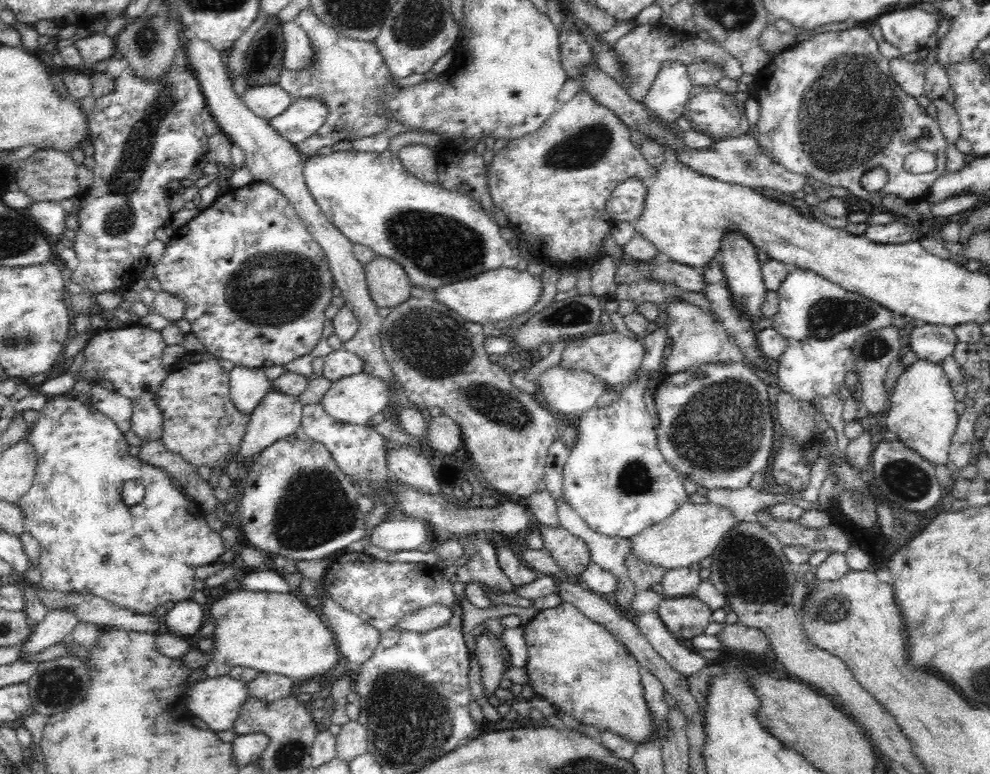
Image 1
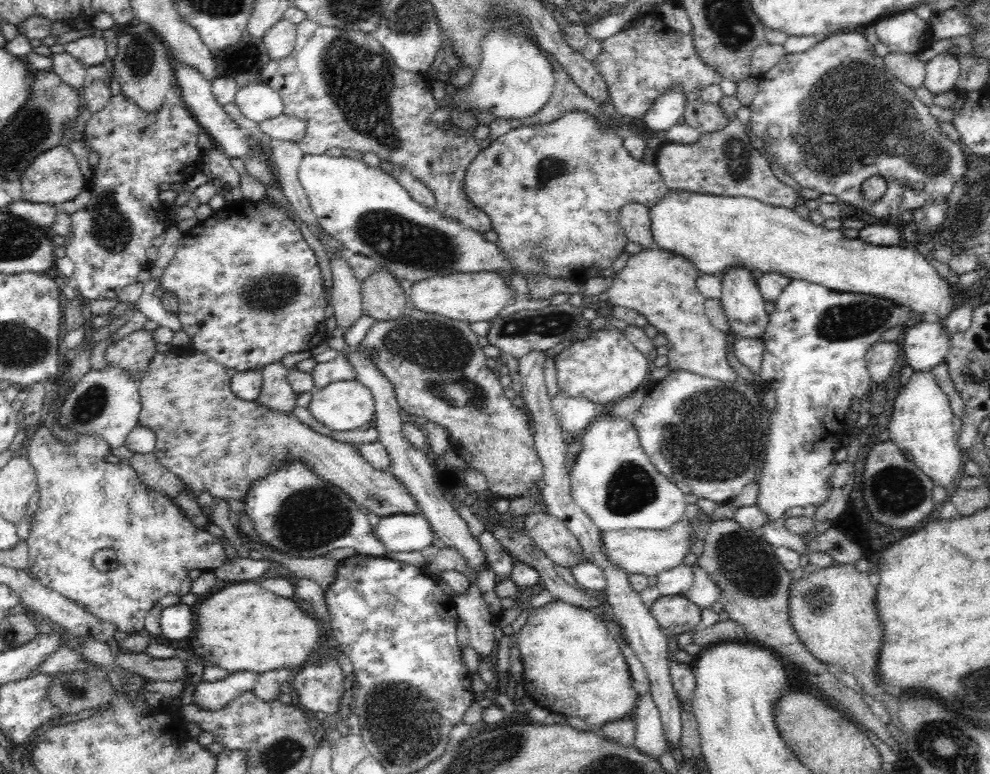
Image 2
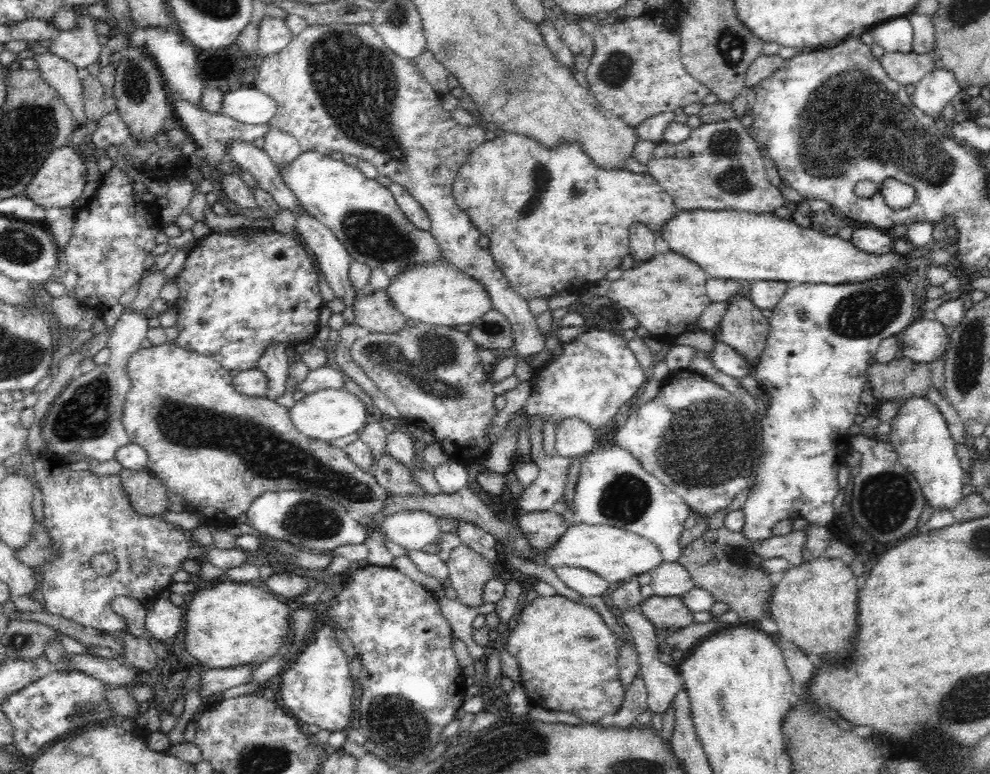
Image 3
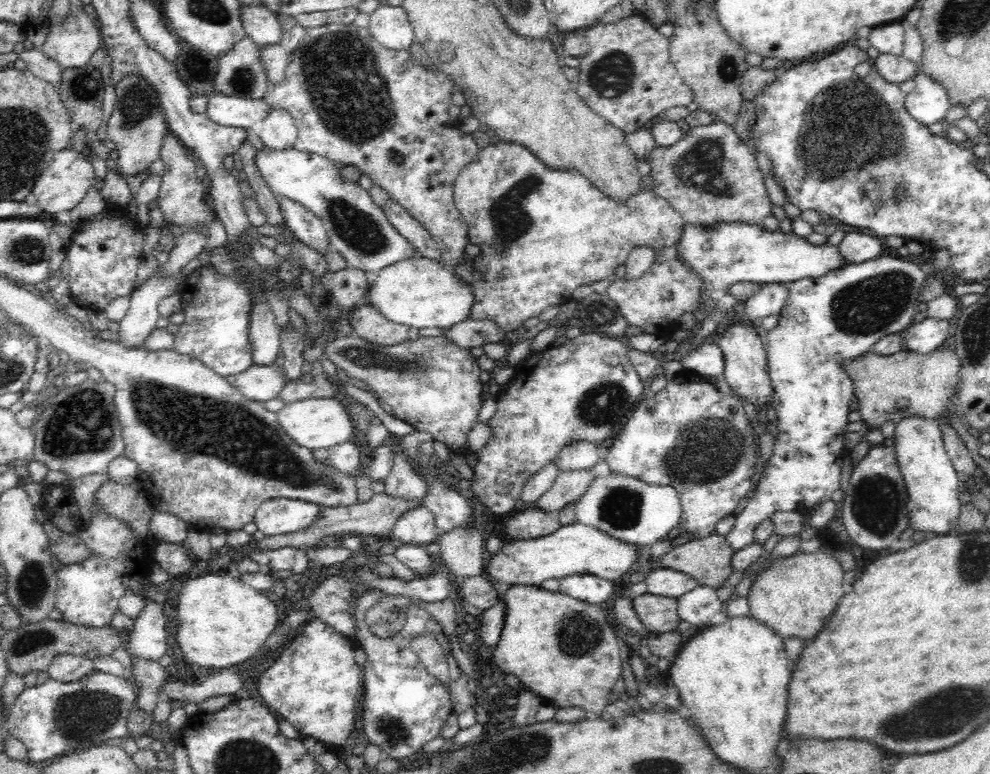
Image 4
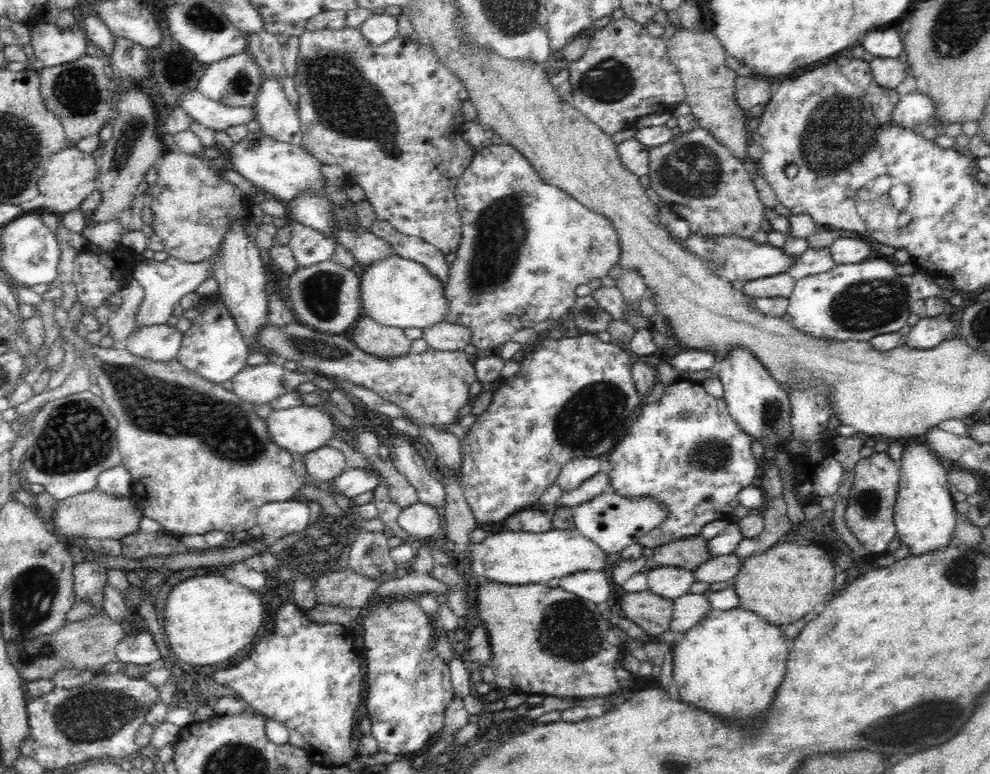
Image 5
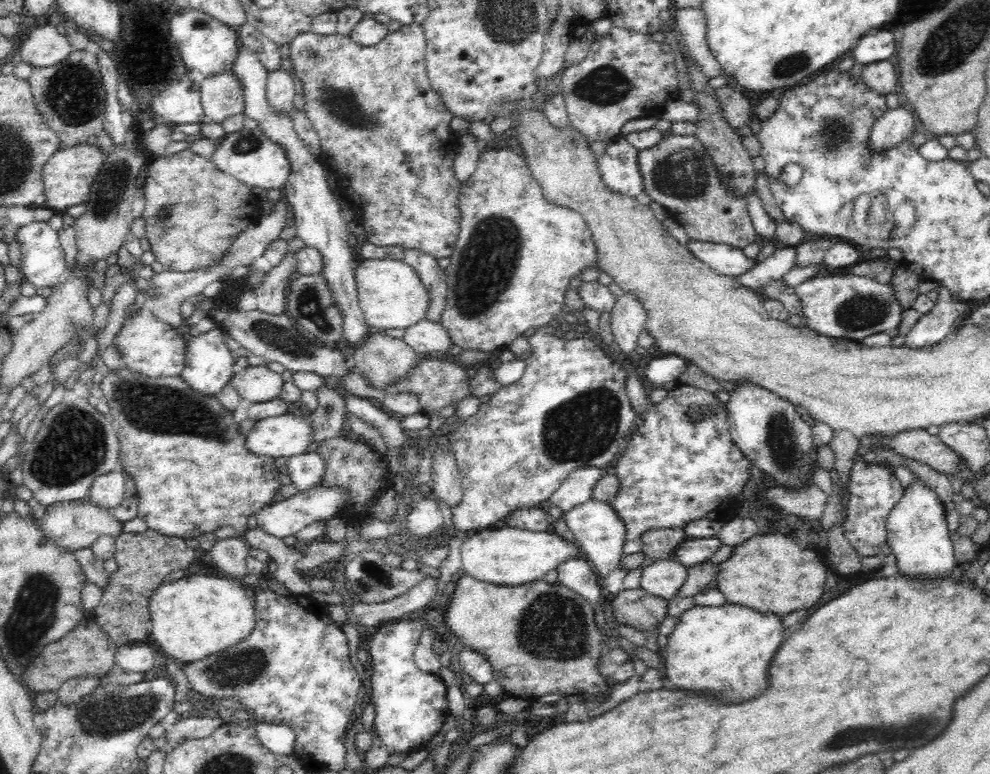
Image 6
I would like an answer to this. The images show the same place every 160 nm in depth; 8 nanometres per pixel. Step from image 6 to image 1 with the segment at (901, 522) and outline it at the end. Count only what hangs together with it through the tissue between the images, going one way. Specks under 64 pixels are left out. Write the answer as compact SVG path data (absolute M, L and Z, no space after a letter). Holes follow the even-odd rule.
M918 359L915 363L905 368L891 392L890 406L886 410L887 430L893 432L898 437L899 442L906 444L906 447L914 450L924 460L934 465L942 464L942 466L947 466L951 441L956 433L959 419L956 414L956 403L954 392L950 387L950 380L946 377L941 363Z

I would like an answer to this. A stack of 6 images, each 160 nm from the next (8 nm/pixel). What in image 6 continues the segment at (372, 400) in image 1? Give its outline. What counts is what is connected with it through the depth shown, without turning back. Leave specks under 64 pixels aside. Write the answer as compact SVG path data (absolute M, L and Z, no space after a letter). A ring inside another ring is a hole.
M289 413L256 421L255 426L247 432L246 449L254 455L270 456L274 459L302 455L312 443L311 434L314 432L312 427L312 423L304 420L302 416Z

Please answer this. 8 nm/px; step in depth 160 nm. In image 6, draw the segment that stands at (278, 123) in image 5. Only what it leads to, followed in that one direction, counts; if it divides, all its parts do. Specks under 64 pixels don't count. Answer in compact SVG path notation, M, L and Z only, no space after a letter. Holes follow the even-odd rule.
M282 68L269 73L266 80L266 99L276 113L290 113L296 92L294 75Z

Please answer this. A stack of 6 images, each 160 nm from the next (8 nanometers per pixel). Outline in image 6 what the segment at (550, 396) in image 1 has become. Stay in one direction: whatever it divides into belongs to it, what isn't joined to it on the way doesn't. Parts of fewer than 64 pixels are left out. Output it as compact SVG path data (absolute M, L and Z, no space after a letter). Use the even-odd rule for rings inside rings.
M584 466L572 470L568 478L562 482L549 501L564 513L592 499L593 486L607 470L594 466Z

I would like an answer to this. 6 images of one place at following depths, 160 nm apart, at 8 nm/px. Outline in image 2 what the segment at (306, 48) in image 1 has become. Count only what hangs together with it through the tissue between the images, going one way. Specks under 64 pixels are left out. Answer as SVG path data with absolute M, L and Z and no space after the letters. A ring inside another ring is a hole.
M283 18L263 36L263 46L272 60L286 58L294 50L297 26Z

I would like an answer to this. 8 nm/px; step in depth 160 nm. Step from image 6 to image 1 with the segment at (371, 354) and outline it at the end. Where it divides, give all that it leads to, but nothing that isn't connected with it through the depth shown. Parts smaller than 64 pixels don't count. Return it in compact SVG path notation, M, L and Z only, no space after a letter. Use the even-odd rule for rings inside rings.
M376 256L364 266L370 298L377 308L390 308L410 298L411 280L407 272L393 260Z

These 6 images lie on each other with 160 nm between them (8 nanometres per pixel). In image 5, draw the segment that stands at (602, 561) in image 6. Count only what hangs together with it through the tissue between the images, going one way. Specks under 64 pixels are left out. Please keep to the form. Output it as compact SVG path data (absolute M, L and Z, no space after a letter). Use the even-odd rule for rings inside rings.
M609 485L607 490L588 502L572 507L575 528L582 536L597 544L606 554L618 554L666 520L666 505L651 496L622 496Z

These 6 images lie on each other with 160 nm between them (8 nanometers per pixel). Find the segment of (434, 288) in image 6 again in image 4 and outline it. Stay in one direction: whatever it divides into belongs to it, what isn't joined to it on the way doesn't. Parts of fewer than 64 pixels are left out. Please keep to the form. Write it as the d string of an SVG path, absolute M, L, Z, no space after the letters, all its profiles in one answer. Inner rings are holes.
M394 200L383 206L388 222L414 247L416 257L443 261L439 244L423 226Z

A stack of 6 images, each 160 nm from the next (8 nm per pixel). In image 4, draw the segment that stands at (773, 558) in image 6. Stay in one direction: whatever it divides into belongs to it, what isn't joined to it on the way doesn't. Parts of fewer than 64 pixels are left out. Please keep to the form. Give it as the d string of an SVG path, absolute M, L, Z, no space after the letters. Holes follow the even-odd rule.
M824 549L810 553L800 551L775 559L754 578L747 596L749 613L782 639L798 637L804 642L812 640L848 590L842 583L844 572L840 563Z

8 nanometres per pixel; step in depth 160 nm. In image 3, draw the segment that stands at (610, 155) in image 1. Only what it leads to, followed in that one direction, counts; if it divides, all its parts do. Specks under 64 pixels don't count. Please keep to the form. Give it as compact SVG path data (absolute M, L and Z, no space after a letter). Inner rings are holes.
M503 132L493 140L484 141L480 146L477 146L461 166L454 180L452 192L457 205L469 216L470 222L480 231L482 236L488 236L490 239L488 249L494 259L495 266L504 273L510 288L527 301L530 298L549 299L553 295L570 290L570 288L604 279L606 273L613 268L618 268L622 258L629 253L630 226L636 224L636 222L641 222L649 226L654 234L658 234L664 228L664 224L677 212L674 199L647 173L634 174L634 172L628 172L626 169L598 168L577 142L568 142L568 144L558 144L554 148L546 148L533 138L513 132Z

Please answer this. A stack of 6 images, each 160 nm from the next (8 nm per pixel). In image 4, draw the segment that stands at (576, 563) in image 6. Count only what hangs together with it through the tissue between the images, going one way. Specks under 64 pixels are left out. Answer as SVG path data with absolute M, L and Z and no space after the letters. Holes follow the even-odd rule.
M573 574L560 579L559 591L572 598L599 605L614 592L613 582L593 574Z

